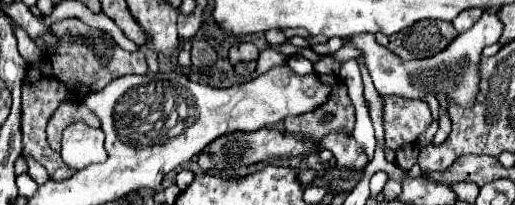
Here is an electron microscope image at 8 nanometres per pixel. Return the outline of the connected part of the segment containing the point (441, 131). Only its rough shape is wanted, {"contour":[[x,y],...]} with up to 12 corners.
{"contour":[[440,109],[439,127],[432,142],[446,140],[451,132],[451,120]]}

